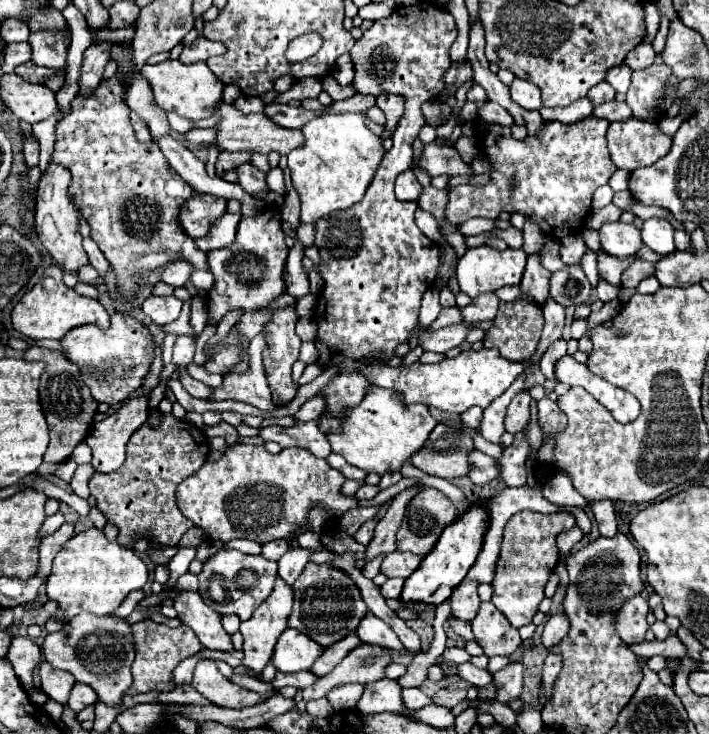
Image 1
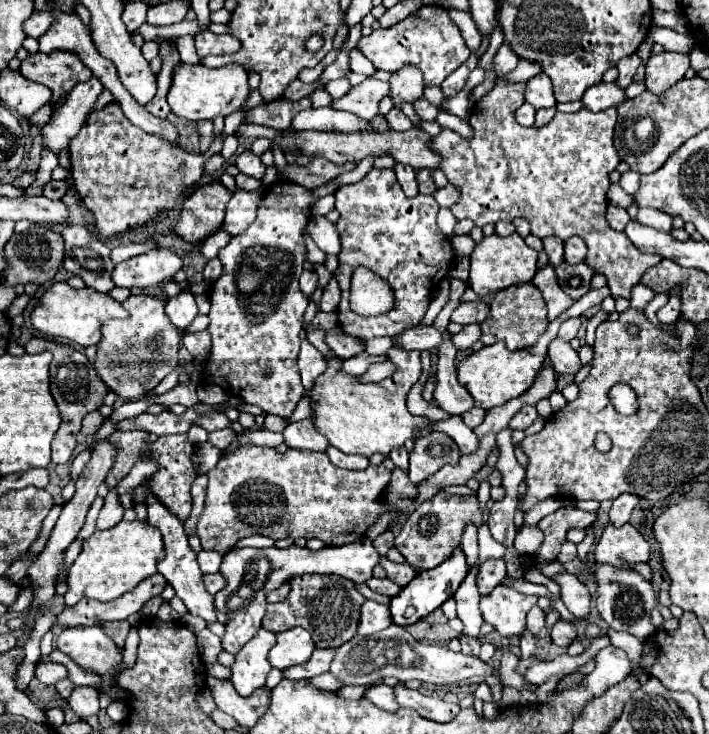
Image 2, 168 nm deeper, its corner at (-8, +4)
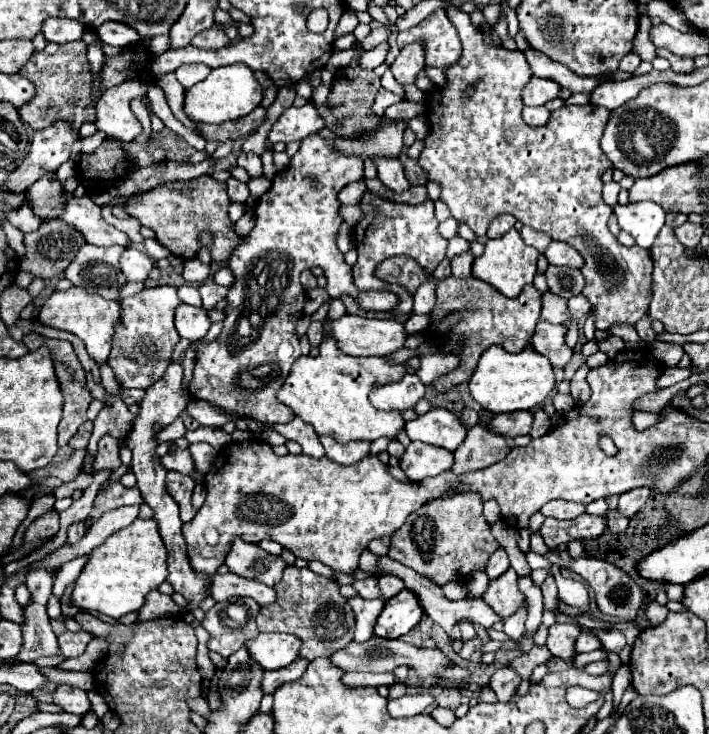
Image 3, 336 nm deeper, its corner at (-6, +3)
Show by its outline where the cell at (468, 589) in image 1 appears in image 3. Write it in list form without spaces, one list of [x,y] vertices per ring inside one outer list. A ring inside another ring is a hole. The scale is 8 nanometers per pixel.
[[[500,547],[496,553],[490,555],[488,565],[486,565],[486,573],[488,573],[490,581],[492,581],[492,579],[500,577],[508,567],[510,567],[510,563],[508,563],[508,555],[506,555],[506,551]]]

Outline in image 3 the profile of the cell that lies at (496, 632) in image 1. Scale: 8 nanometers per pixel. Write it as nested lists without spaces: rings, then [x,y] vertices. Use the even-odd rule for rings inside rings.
[[[508,569],[504,575],[490,581],[486,593],[482,595],[482,599],[494,609],[494,613],[500,619],[508,619],[522,607],[524,595],[518,591],[516,579],[518,579],[516,571]]]

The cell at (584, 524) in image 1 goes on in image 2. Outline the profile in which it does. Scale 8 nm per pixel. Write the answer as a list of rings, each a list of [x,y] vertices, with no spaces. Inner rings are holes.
[[[594,528],[586,530],[586,538],[578,544],[578,558],[582,562],[590,562],[590,572],[596,580],[596,604],[598,604],[598,612],[600,616],[608,622],[610,628],[614,630],[624,630],[634,634],[638,640],[646,640],[648,636],[652,636],[654,626],[650,624],[650,612],[656,606],[656,594],[652,590],[652,584],[642,578],[638,572],[628,570],[628,568],[616,568],[616,566],[604,566],[598,564],[594,558],[590,558],[590,550],[594,544]]]

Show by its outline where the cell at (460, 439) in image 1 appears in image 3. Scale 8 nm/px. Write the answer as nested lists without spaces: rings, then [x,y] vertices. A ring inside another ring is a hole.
[[[410,443],[400,459],[400,467],[410,481],[440,475],[454,465],[454,453],[428,443]]]

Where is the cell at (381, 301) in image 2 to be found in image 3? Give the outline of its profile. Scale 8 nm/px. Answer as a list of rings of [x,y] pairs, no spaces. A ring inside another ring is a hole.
[[[310,135],[302,141],[300,151],[292,157],[290,165],[276,173],[270,191],[266,191],[256,201],[256,225],[254,229],[242,239],[238,247],[230,253],[230,259],[226,259],[226,267],[234,275],[234,283],[228,289],[228,303],[224,307],[226,319],[222,335],[218,335],[216,341],[202,347],[196,347],[196,367],[194,377],[190,383],[190,395],[196,399],[206,399],[226,411],[234,411],[240,415],[250,415],[260,423],[276,425],[276,423],[290,423],[294,419],[294,413],[290,407],[284,407],[284,403],[276,397],[278,389],[286,381],[286,375],[290,373],[292,363],[300,357],[300,343],[296,337],[296,321],[302,315],[304,303],[306,303],[306,291],[300,285],[298,277],[304,269],[320,267],[327,278],[326,290],[332,299],[338,298],[344,293],[354,297],[364,311],[382,311],[390,313],[398,307],[398,295],[392,291],[362,291],[356,287],[352,277],[352,267],[344,263],[344,255],[336,247],[336,231],[342,223],[338,215],[338,191],[352,183],[360,181],[364,177],[362,161],[358,157],[346,157],[342,153],[336,153],[332,149],[332,141],[320,139],[318,135]]]

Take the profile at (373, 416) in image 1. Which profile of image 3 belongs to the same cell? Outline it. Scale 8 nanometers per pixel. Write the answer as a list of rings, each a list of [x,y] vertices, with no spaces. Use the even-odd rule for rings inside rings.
[[[324,335],[318,357],[302,355],[293,363],[290,375],[278,391],[278,399],[282,399],[282,403],[286,403],[304,423],[310,423],[318,435],[328,435],[338,443],[372,443],[380,437],[396,441],[406,421],[398,411],[380,411],[372,407],[368,395],[382,381],[398,381],[402,375],[406,375],[404,365],[390,363],[386,357],[346,355],[338,351],[338,343],[332,335]]]

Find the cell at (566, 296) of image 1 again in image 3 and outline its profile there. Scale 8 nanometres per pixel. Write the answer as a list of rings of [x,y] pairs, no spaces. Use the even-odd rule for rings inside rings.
[[[548,265],[546,269],[546,279],[548,279],[548,289],[564,299],[570,299],[584,289],[584,277],[580,269],[572,267],[558,267],[558,265]]]

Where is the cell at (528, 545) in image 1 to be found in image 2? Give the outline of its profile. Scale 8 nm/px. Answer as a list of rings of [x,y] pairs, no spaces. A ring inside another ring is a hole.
[[[558,508],[554,514],[540,520],[538,528],[544,532],[544,544],[540,546],[540,558],[552,560],[558,556],[560,546],[566,542],[570,528],[588,528],[596,522],[596,514],[588,514],[578,508]]]

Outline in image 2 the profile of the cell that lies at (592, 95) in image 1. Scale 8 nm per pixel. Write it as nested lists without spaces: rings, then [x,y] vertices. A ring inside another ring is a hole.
[[[632,54],[632,56],[628,56],[628,58],[622,58],[622,60],[618,62],[620,76],[618,76],[616,84],[618,84],[620,88],[626,88],[626,86],[632,82],[632,78],[634,78],[634,74],[636,74],[636,70],[638,70],[640,64],[642,64],[642,60],[640,60],[636,54]]]

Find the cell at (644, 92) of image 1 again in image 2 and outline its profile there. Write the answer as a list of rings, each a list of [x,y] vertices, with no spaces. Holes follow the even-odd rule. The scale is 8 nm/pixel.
[[[676,52],[654,54],[646,62],[646,88],[656,94],[662,94],[678,80],[682,80],[688,68],[690,68],[690,58],[684,54]]]

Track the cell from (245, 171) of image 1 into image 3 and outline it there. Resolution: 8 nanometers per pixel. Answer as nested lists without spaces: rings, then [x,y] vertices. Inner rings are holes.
[[[242,153],[238,157],[238,165],[244,167],[250,177],[262,177],[262,163],[260,163],[260,157],[254,155],[254,153]]]

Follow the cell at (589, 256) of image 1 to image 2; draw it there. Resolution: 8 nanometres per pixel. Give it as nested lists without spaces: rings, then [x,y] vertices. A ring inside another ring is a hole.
[[[608,286],[604,288],[598,288],[598,290],[592,290],[588,292],[584,298],[580,298],[572,308],[568,308],[556,322],[550,324],[550,328],[538,338],[538,342],[530,348],[522,348],[522,350],[508,350],[504,342],[496,342],[492,346],[484,346],[480,352],[474,352],[470,354],[464,362],[460,362],[458,366],[458,380],[462,386],[466,386],[466,390],[472,394],[474,402],[478,408],[484,408],[484,410],[490,410],[490,408],[496,408],[496,406],[502,406],[506,404],[508,400],[512,398],[518,398],[520,394],[524,394],[536,380],[536,376],[540,374],[542,366],[544,366],[544,360],[546,360],[546,346],[548,342],[556,336],[558,332],[558,324],[564,320],[564,318],[570,318],[570,316],[580,316],[584,314],[588,308],[592,306],[600,306],[600,302],[610,296],[610,290]]]

